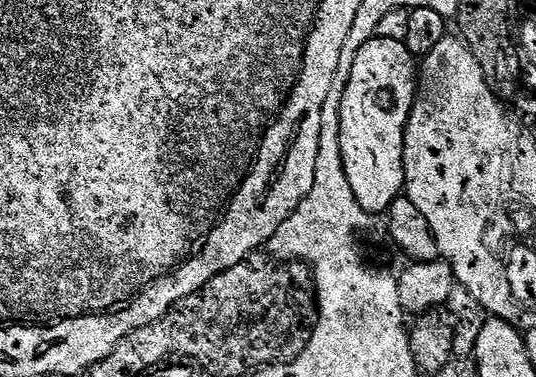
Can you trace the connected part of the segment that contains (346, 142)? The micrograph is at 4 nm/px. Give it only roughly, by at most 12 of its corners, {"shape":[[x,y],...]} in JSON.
{"shape":[[365,42],[341,98],[345,178],[364,213],[404,191],[417,60]]}

